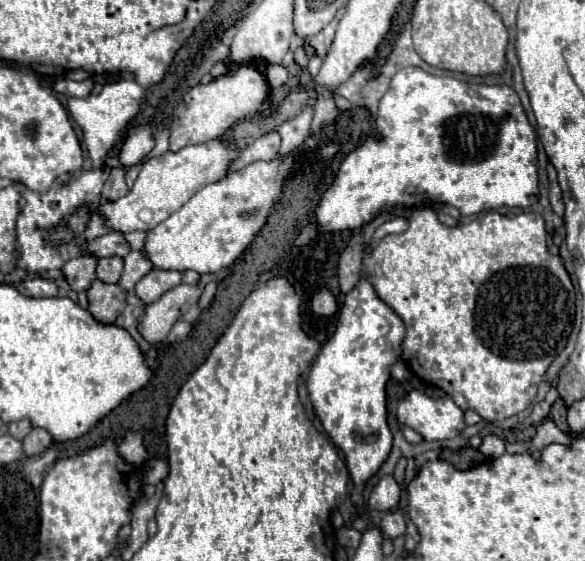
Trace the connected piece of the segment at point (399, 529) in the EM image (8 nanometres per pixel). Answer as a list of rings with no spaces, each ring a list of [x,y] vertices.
[[[388,511],[380,521],[380,531],[388,539],[396,539],[406,533],[406,521],[400,511]]]

